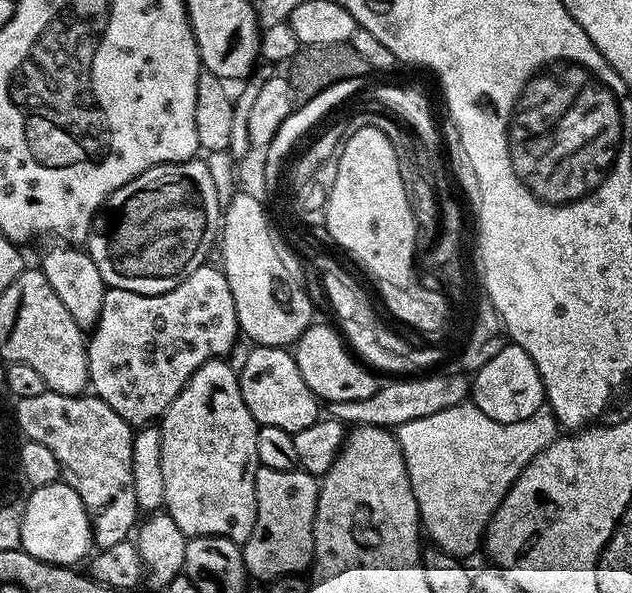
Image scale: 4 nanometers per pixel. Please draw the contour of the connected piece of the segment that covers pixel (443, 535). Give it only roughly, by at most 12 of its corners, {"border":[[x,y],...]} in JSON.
{"border":[[473,404],[397,427],[423,531],[479,549],[553,410]]}

